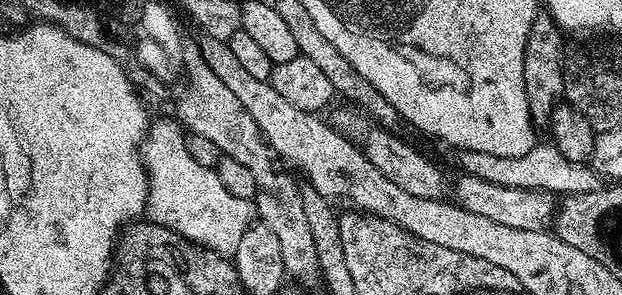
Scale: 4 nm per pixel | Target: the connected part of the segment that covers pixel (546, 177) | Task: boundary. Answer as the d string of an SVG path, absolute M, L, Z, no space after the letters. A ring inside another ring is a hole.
M540 141L530 148L522 157L494 157L494 153L478 153L477 151L460 151L460 171L466 175L473 175L482 181L488 181L494 185L509 187L510 189L530 189L531 191L551 191L557 197L581 195L598 191L602 186L601 176L596 174L596 168L587 163L575 163L566 161L566 157L558 151L551 142Z

